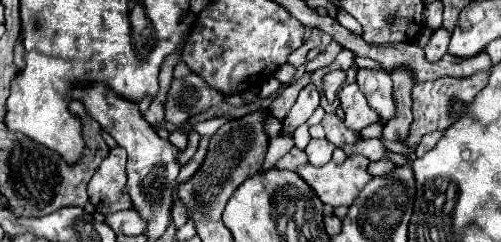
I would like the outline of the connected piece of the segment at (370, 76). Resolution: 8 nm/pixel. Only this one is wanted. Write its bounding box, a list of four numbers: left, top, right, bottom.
[357,70,397,124]

